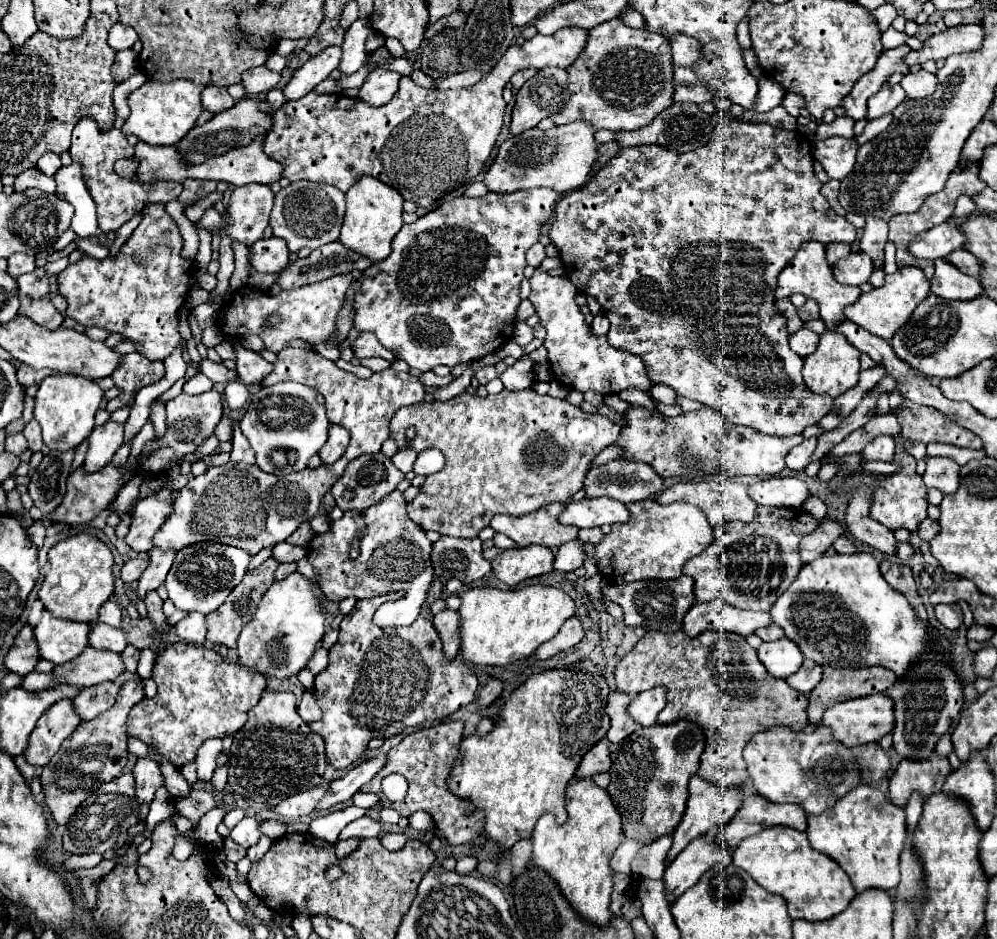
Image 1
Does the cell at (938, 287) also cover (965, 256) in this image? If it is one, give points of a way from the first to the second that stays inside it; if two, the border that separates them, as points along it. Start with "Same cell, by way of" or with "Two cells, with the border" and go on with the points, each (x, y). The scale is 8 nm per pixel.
Two cells, with the border (948, 258), (948, 260), (953, 265), (955, 265), (955, 267), (958, 267), (965, 275), (970, 275), (971, 277), (980, 280)

